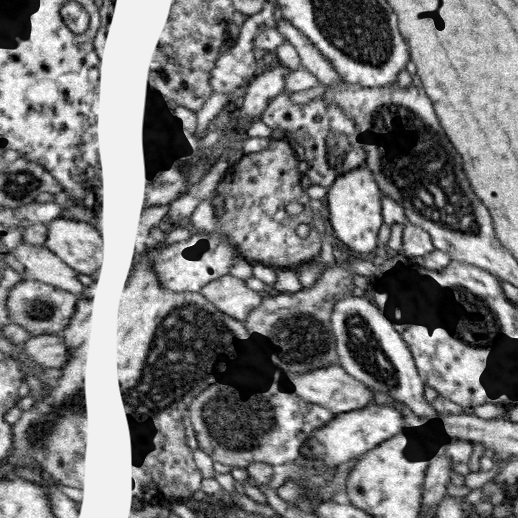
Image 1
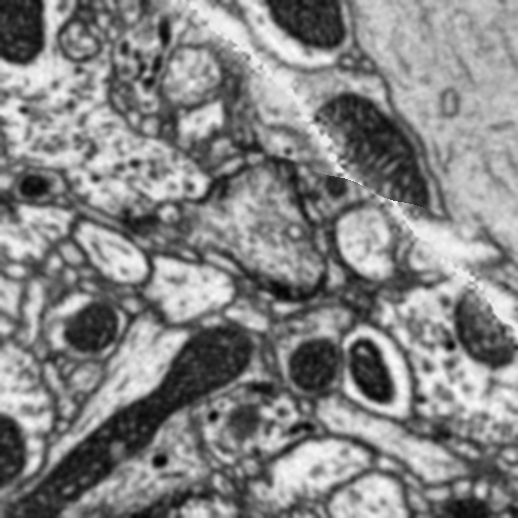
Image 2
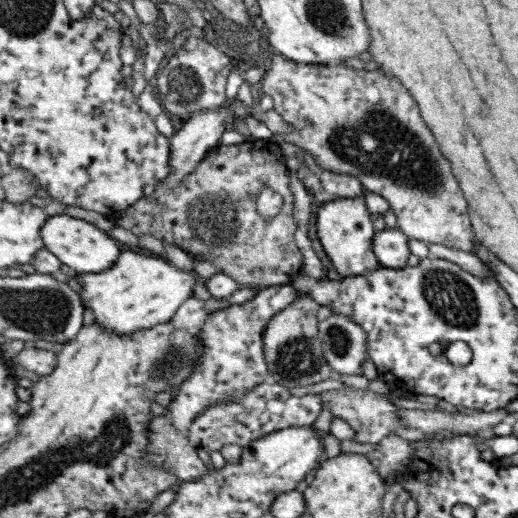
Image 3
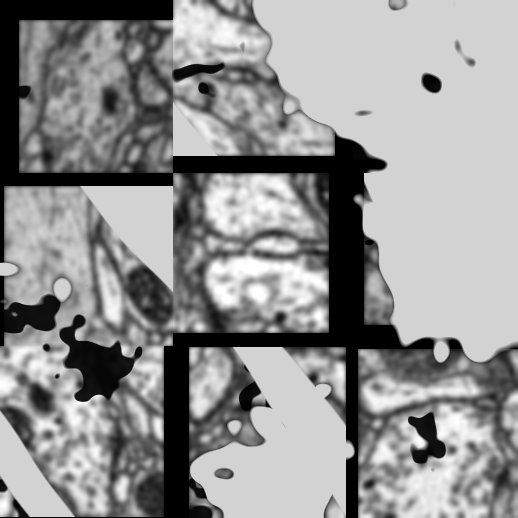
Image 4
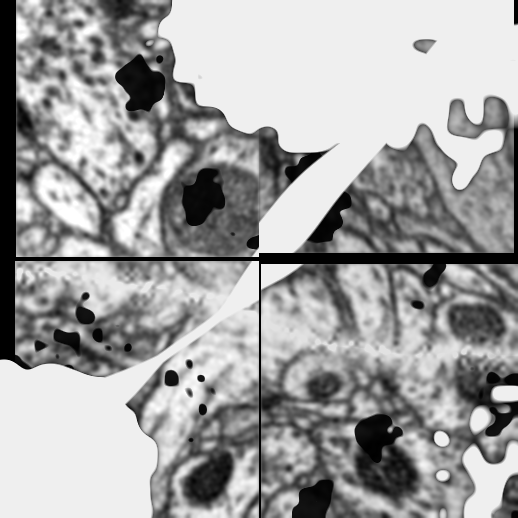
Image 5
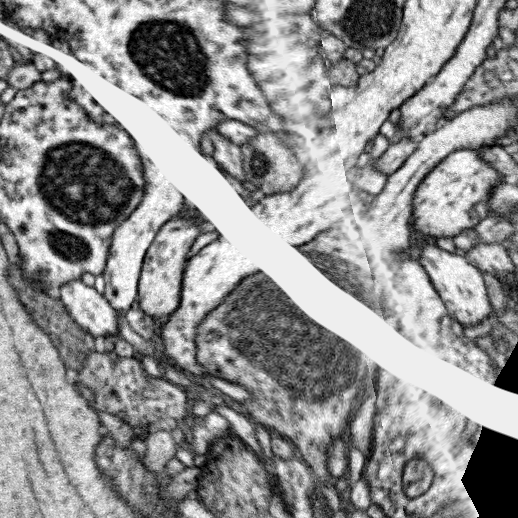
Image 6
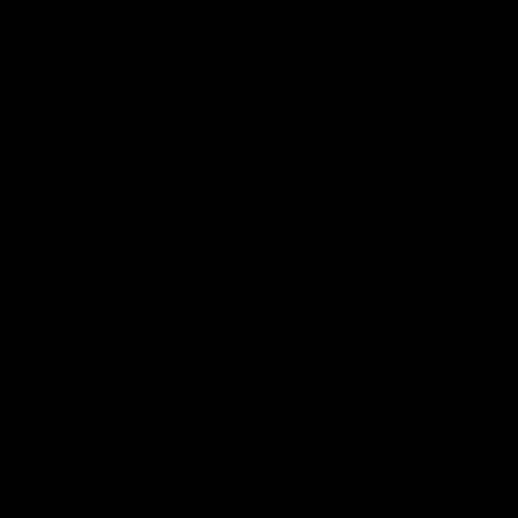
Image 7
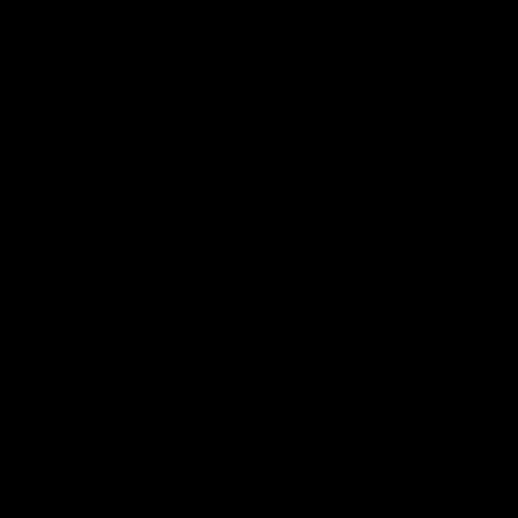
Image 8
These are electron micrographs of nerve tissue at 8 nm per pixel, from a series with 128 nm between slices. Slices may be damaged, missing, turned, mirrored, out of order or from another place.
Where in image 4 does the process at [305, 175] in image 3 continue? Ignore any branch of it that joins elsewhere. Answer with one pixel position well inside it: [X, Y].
[151, 93]

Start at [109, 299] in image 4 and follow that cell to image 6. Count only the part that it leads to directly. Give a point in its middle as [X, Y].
[92, 311]

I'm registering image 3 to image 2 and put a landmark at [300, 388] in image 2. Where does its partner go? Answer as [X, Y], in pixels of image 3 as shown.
[278, 372]

